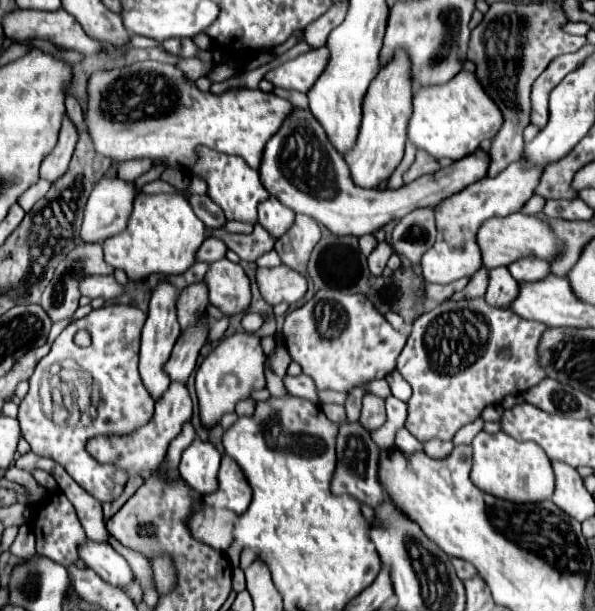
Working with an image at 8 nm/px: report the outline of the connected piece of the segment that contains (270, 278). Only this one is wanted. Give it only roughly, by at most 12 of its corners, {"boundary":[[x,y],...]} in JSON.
{"boundary":[[285,265],[257,269],[269,305],[297,303],[307,293],[305,275]]}

